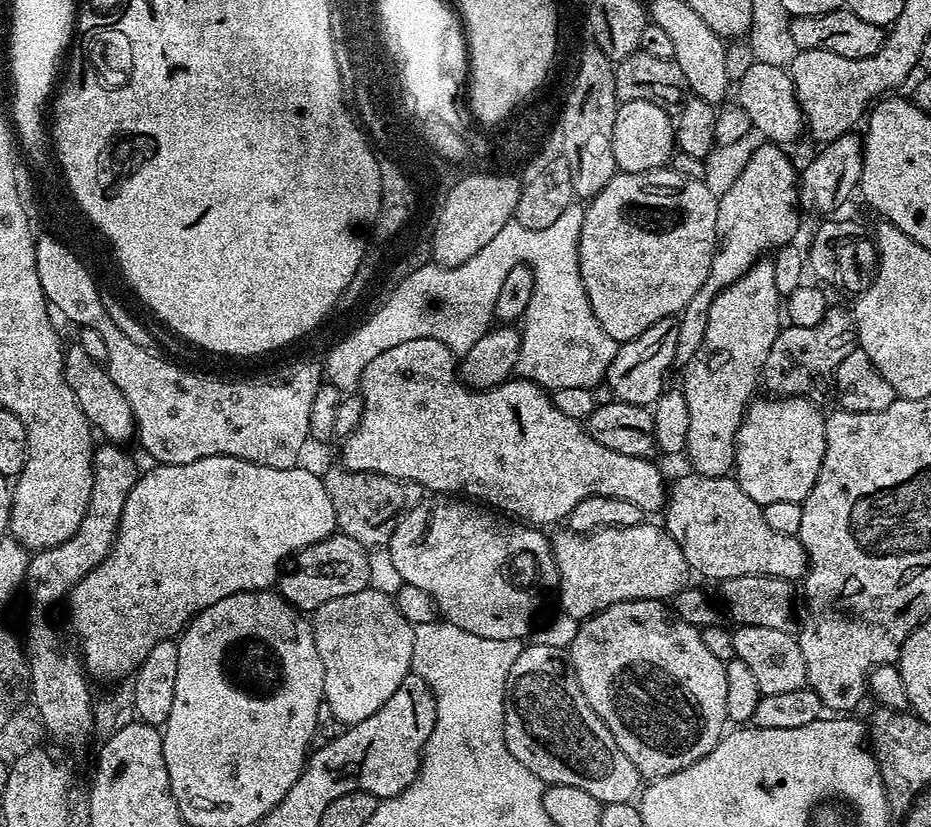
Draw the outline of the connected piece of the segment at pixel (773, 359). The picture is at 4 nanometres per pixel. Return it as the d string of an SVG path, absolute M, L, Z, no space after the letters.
M829 307L828 312L818 322L818 326L784 326L770 346L764 363L763 387L768 387L773 397L803 396L811 397L815 388L831 381L836 374L836 367L846 354L858 347L856 322L851 311Z

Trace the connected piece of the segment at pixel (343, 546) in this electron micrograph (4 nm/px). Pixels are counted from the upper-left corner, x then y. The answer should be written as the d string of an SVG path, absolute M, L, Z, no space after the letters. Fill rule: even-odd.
M343 534L327 536L322 542L301 548L295 553L291 561L292 569L289 572L287 569L279 577L278 591L292 607L311 614L318 606L331 602L334 598L346 598L346 594L358 594L358 590L368 587L368 554L369 549L354 542L354 538Z

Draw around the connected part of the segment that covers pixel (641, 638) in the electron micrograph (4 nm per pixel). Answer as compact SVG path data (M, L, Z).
M631 600L630 602L618 602L614 606L602 609L601 612L595 612L587 620L581 623L579 630L574 637L572 645L567 649L567 659L570 661L570 667L576 676L578 686L594 714L602 718L602 722L614 734L614 742L618 742L618 750L634 762L634 766L639 770L641 777L655 778L657 776L669 776L678 770L686 770L694 762L706 758L714 746L726 735L726 727L729 723L726 714L726 670L725 661L714 658L710 650L706 650L706 642L702 642L700 629L695 628L690 622L686 622L677 614L665 601L662 600Z

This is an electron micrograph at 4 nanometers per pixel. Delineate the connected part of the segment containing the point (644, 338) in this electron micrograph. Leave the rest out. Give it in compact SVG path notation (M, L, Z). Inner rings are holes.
M669 318L654 322L638 338L623 341L616 349L614 362L610 362L606 384L612 387L611 395L618 400L645 406L655 405L656 399L666 391L664 379L668 371L676 364L676 347L678 346L678 323Z

